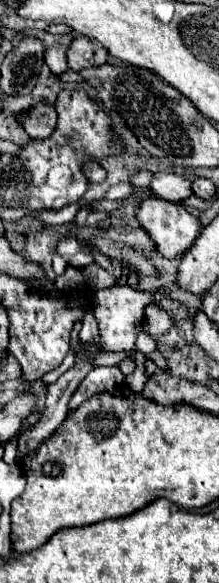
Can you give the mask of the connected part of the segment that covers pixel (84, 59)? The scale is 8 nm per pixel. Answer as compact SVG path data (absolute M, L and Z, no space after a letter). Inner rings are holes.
M80 37L72 41L66 55L68 55L68 65L72 67L72 71L98 67L108 61L108 51L104 51L104 47L96 43L96 39L88 39L88 37Z

